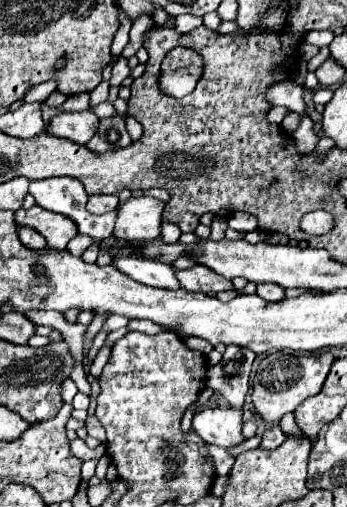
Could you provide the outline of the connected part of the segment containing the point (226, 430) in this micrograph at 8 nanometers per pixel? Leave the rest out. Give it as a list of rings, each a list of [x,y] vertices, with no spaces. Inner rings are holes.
[[[204,409],[194,413],[192,429],[210,445],[232,447],[242,443],[242,409]]]

